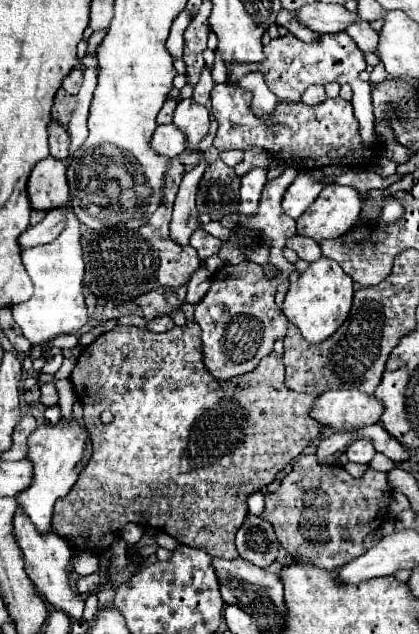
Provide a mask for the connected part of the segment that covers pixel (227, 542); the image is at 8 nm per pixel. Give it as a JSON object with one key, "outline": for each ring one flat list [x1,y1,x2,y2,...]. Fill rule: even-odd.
{"outline":[[188,321,182,327,176,325,174,329,170,329,166,333,150,333,150,331,144,331,144,329,138,329,138,327,114,327,112,331,102,333,92,345,84,347,84,351,78,357,76,367,74,367,74,371,70,375,70,381,74,385,74,393,76,393,78,401,84,405,84,421,86,421,86,427,90,431,90,439,92,439,92,447,94,447,94,453,92,453,88,465,84,467,84,471,80,473,76,485,70,489,70,493,66,497,62,497,60,501,56,501,54,519,52,519,54,533,62,535,64,539,70,539,68,543,72,545,74,555,80,553,80,551,90,551,90,553,102,555,110,547,110,535,118,537,120,531,122,531,122,527,132,521,132,523,136,523,136,525,140,525,144,529,154,527,154,529,158,529,162,533,168,533,176,541,180,541,184,545,200,547,206,553,210,553,212,557,236,559,238,551,236,551,236,545,234,545,234,535,236,535,236,529,244,523,244,519,248,515,246,499,252,493,262,491,262,487,266,487,274,479,274,475,284,469,284,465,288,465,296,455,300,455,304,451,306,445,310,445,314,439,320,437,322,431,328,429,328,425,324,425,324,423,320,423,320,421,316,421,316,419,310,417,310,409,312,409,312,405,316,401,316,395,312,395,312,393,296,393,296,391,292,391,292,389,288,389,284,385,284,363,282,363,282,355,270,353,268,357,264,357,258,363,258,367,254,371,228,379,228,383,226,383,228,389,224,389,224,381,216,381,204,369,204,365,202,365,200,327,194,321],[230,403,234,403,232,409,228,409],[102,411,116,413,114,421,108,423,108,425,102,423,100,421,100,413]]}

